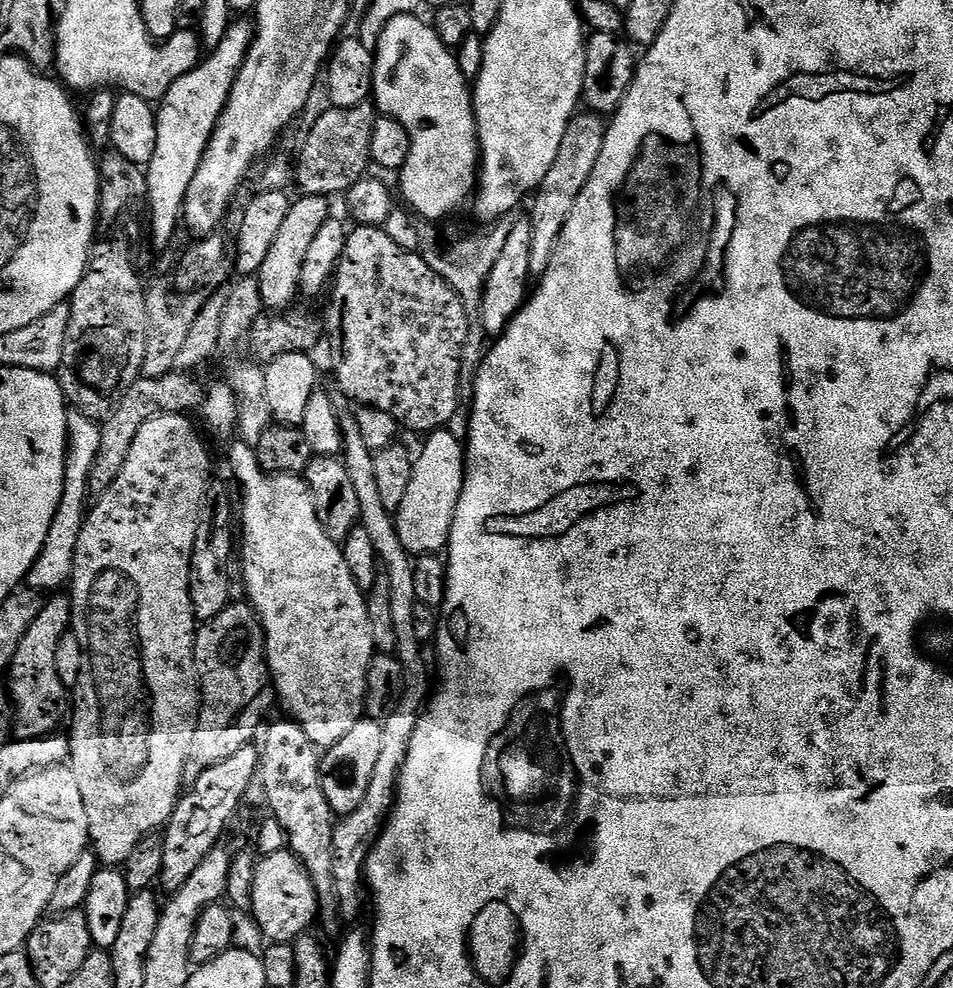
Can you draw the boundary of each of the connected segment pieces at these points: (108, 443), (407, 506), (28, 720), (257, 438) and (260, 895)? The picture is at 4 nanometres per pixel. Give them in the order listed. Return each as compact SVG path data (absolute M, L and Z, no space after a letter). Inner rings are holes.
M181 370L172 371L168 376L144 376L126 392L116 407L105 417L106 422L101 423L101 445L89 484L89 491L93 495L99 496L117 480L130 447L133 446L134 438L138 436L138 430L142 430L142 426L150 418L161 414L188 414L191 413L191 408L199 409L203 405L206 392L205 389L200 389L200 384L194 376Z
M452 430L433 432L427 437L420 457L415 457L412 466L410 486L406 486L406 498L402 498L402 506L395 509L394 519L398 538L402 538L402 546L413 557L419 558L429 554L440 554L448 547L448 536L452 532L452 523L460 495L464 489L464 469L466 467L466 448Z
M56 594L52 600L43 605L38 614L38 618L28 627L18 650L12 659L12 666L6 673L8 685L6 691L12 697L12 714L14 717L14 736L17 740L37 740L43 736L53 735L60 724L60 719L66 716L66 689L58 676L58 666L56 665L56 655L58 654L58 642L62 642L64 636L69 635L72 624L72 601L67 595Z
M241 277L236 288L229 293L228 304L224 308L222 326L220 326L220 338L218 354L229 354L224 362L228 369L227 381L237 396L237 404L240 408L237 420L237 431L241 443L255 450L261 441L262 434L273 424L273 410L270 401L267 400L267 383L265 367L253 357L252 330L253 323L260 315L263 315L264 307L261 302L259 277Z
M285 850L260 856L256 873L252 876L252 916L265 936L265 941L273 944L292 944L307 930L318 916L318 901L312 878L304 863Z

